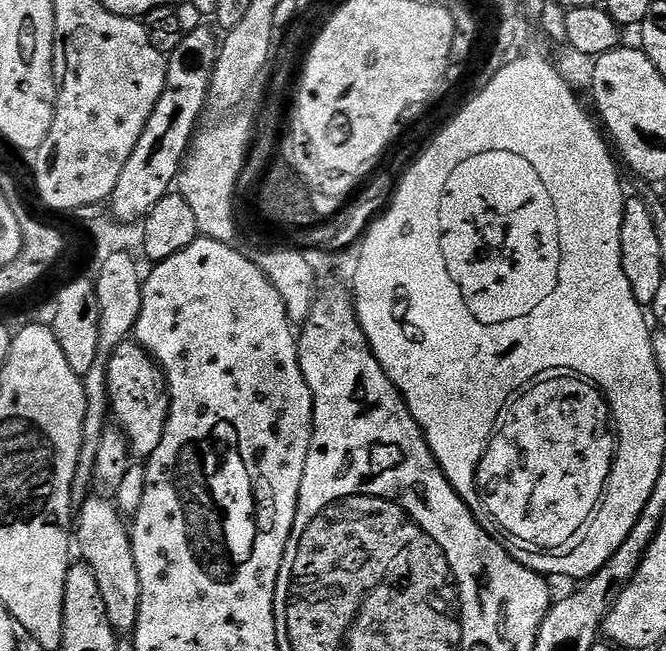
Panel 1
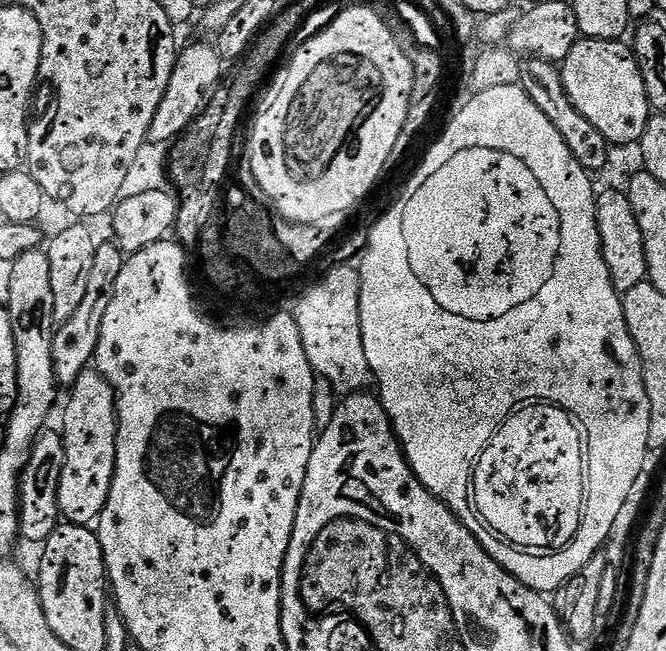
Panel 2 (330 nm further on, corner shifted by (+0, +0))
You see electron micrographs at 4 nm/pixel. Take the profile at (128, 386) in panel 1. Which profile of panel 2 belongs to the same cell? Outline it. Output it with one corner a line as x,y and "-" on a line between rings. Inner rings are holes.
95,370
78,374
70,386
68,405
64,408
64,449
66,462
62,482
58,482
60,515
69,524
92,526
99,521
108,501
118,454
116,392
106,378

